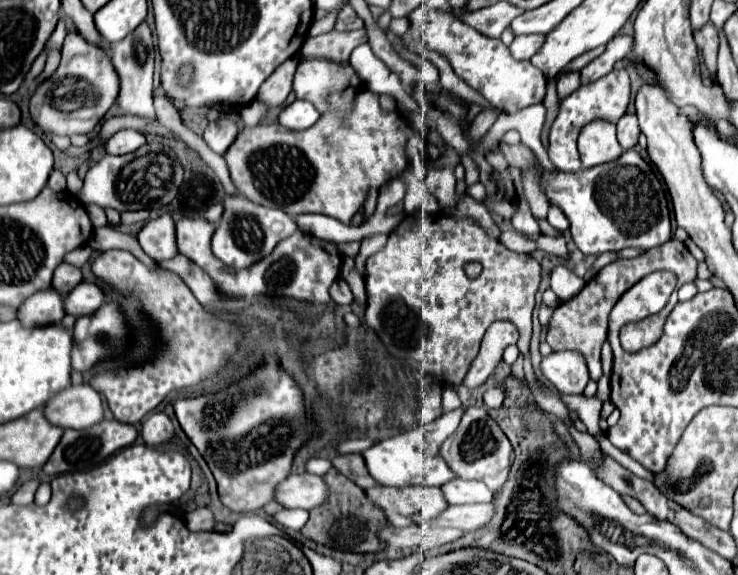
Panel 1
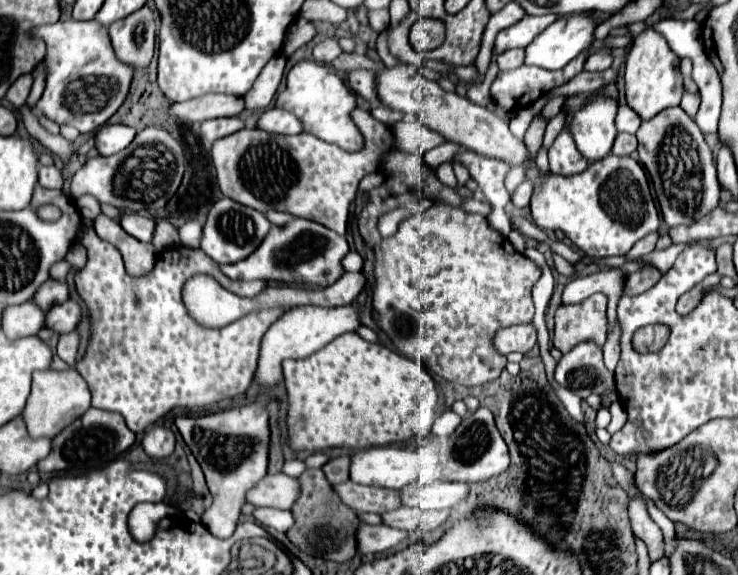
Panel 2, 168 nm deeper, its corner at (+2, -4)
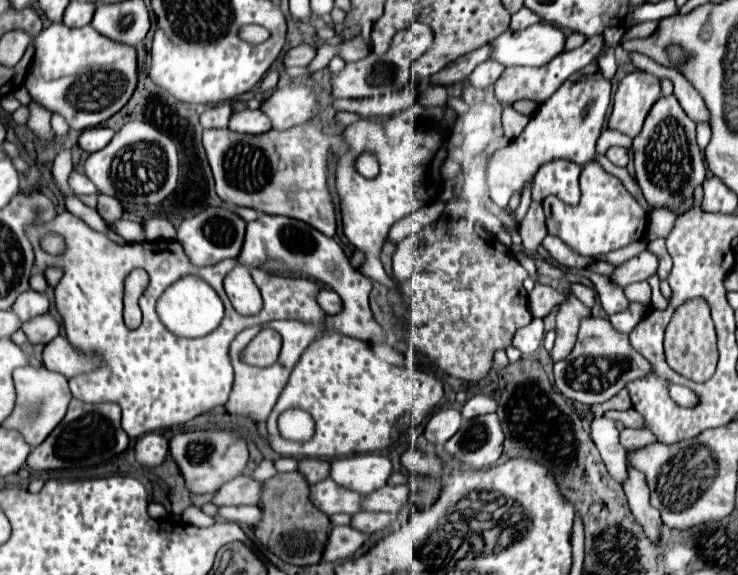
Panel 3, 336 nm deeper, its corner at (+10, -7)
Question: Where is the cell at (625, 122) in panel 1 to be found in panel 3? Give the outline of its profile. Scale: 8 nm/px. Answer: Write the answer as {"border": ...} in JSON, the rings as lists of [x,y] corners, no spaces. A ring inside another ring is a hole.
{"border":[[[612,146],[608,152],[606,152],[606,158],[616,164],[616,166],[626,166],[628,164],[628,150],[622,148],[622,146]]]}

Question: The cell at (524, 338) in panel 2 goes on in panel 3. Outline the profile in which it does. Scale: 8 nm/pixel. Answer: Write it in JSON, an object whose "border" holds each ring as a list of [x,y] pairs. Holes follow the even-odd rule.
{"border":[[[534,318],[532,324],[528,324],[526,328],[520,328],[514,334],[512,346],[516,346],[522,354],[532,354],[542,344],[542,338],[544,338],[544,324],[540,318]]]}

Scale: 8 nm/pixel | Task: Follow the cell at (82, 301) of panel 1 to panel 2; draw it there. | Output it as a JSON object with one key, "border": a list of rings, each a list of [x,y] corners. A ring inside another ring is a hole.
{"border":[[[74,299],[64,301],[62,305],[54,305],[46,315],[46,327],[54,329],[56,333],[70,333],[82,319],[82,309]]]}

